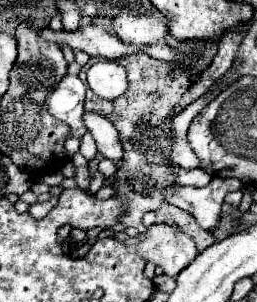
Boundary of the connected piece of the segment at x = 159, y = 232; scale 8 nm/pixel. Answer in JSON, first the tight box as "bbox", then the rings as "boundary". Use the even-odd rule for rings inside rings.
{"bbox":[138,223,198,277],"boundary":[[[154,223],[146,229],[146,235],[148,239],[138,245],[138,255],[160,265],[170,277],[176,277],[198,255],[192,237],[164,223]]]}

